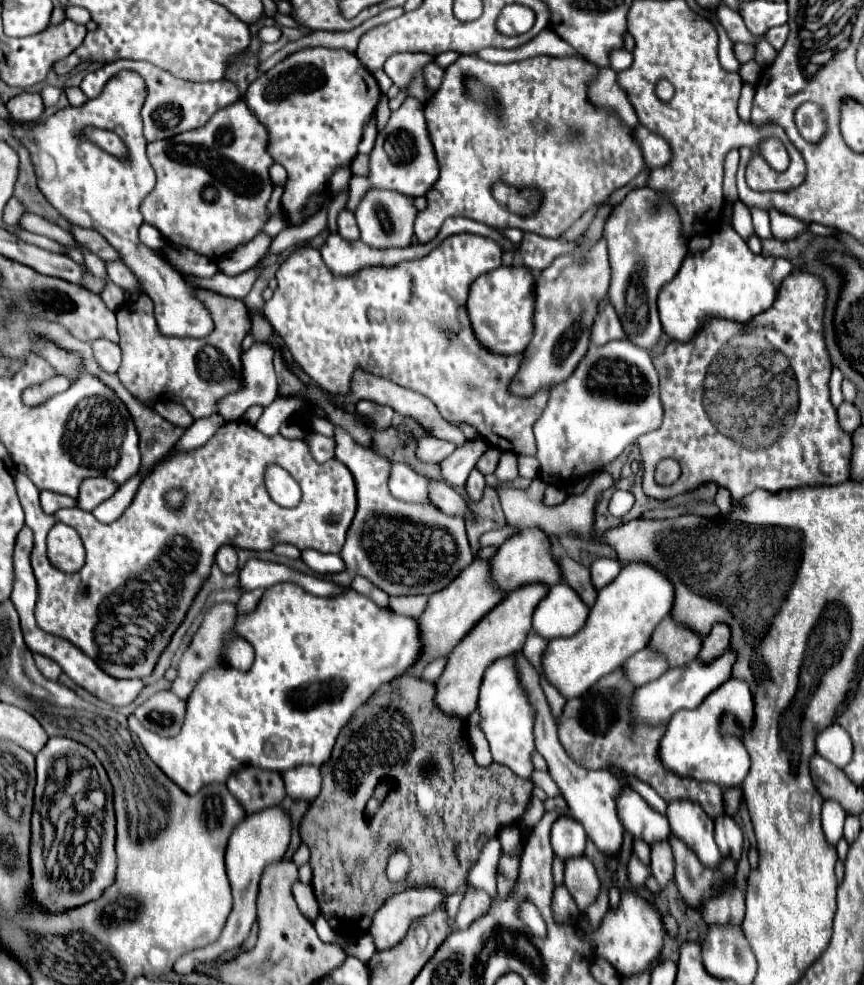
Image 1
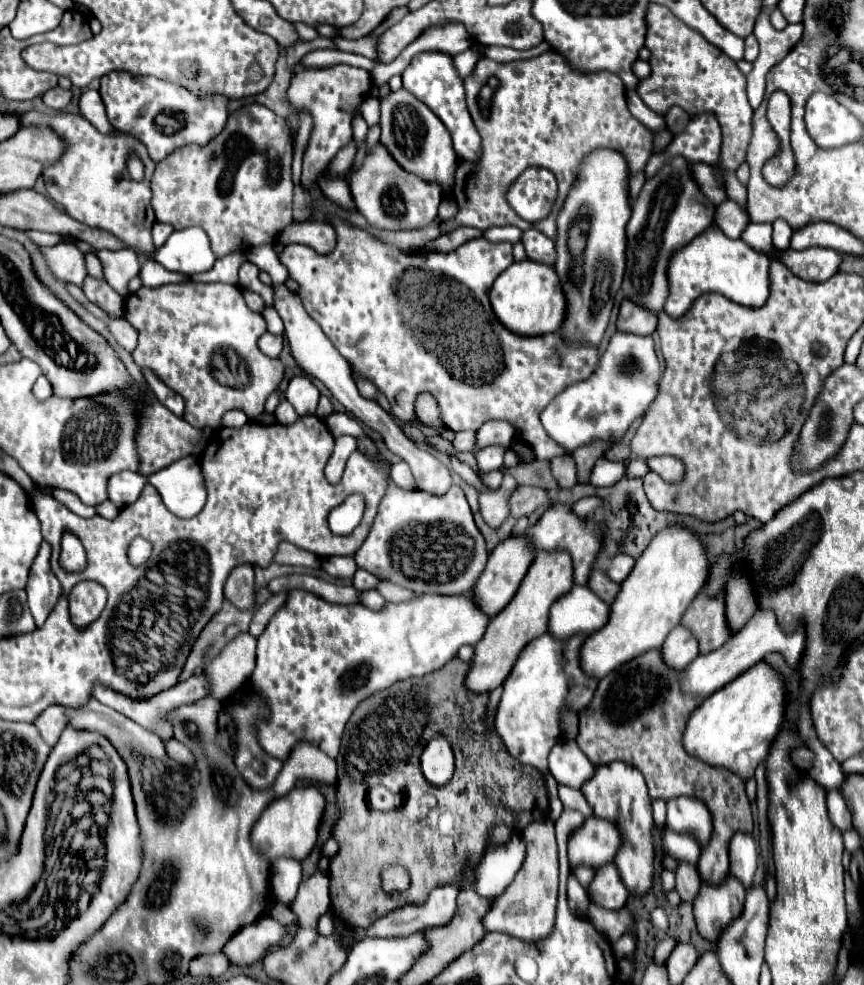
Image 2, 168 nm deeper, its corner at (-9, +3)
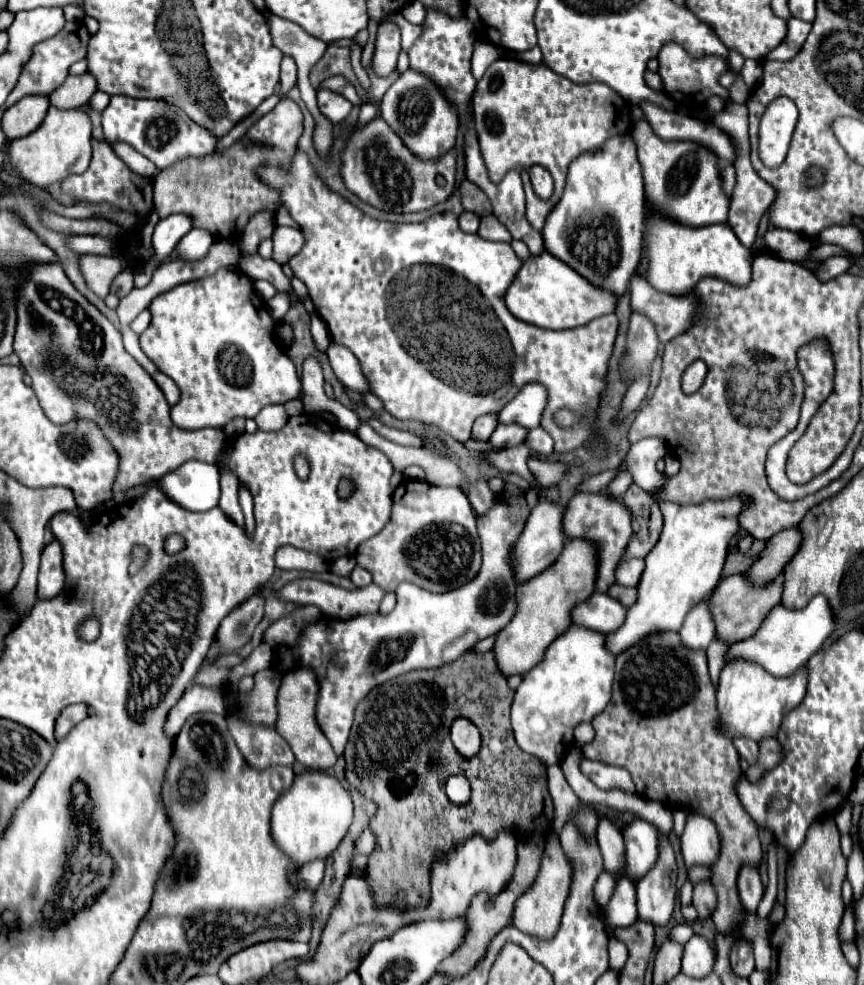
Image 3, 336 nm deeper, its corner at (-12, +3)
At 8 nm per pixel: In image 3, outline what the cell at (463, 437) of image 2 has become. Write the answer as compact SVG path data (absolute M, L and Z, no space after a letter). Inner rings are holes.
M483 415L483 417L477 417L475 423L473 423L473 431L471 431L471 437L477 439L477 441L487 441L491 437L491 433L495 431L497 427L497 415Z

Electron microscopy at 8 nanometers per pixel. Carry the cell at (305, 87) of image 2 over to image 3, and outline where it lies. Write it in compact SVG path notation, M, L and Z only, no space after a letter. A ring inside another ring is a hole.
M317 91L317 103L321 113L333 123L333 125L341 125L345 123L345 119L349 117L353 105L351 101L347 101L343 95L333 93L333 91Z

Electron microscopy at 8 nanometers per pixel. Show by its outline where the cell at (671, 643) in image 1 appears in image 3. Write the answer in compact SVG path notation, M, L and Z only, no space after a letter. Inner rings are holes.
M729 575L729 577L721 579L721 583L713 589L711 597L707 599L707 607L711 609L711 615L715 621L717 639L723 637L723 641L727 641L727 645L731 645L731 643L751 637L759 629L765 615L775 605L781 603L781 587L783 587L781 575L771 585L765 585L765 587L751 585L743 575Z

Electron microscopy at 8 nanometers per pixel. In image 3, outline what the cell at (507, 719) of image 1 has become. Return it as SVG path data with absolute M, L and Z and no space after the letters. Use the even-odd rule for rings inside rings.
M571 625L563 637L557 637L553 645L547 647L543 661L523 675L523 681L515 691L511 725L519 749L537 757L547 767L559 763L565 749L573 743L575 725L591 721L607 707L613 671L615 657L605 649L605 635Z

